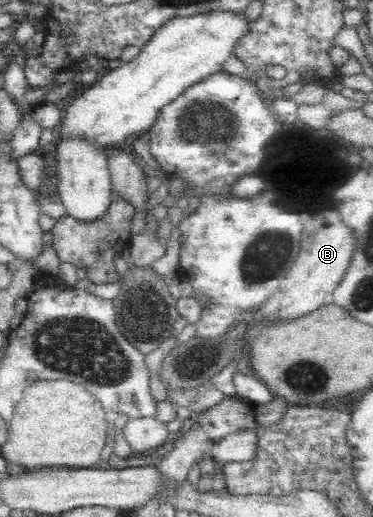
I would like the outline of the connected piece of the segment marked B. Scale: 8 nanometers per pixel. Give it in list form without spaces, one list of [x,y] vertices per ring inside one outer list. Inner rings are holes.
[[[328,209],[326,213],[316,216],[303,215],[300,223],[302,229],[299,257],[296,257],[295,265],[286,273],[280,285],[280,293],[274,292],[268,302],[258,307],[256,318],[260,320],[292,320],[329,305],[333,292],[340,285],[340,281],[343,281],[352,263],[356,251],[356,236],[351,227],[342,221],[337,209]]]

